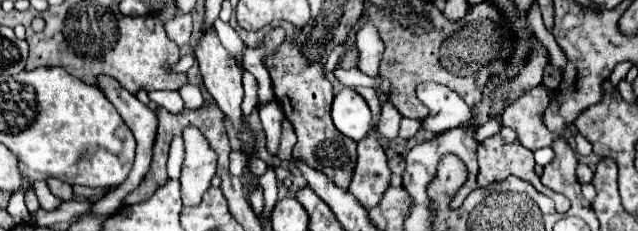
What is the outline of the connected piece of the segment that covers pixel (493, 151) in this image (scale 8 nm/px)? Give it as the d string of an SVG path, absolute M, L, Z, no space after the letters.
M491 136L483 140L477 148L479 154L479 186L489 186L493 182L505 180L515 174L521 180L530 182L539 193L552 198L558 213L565 214L571 204L563 194L557 194L544 186L540 177L533 170L535 160L533 152L523 148L519 142L505 144L501 136Z

